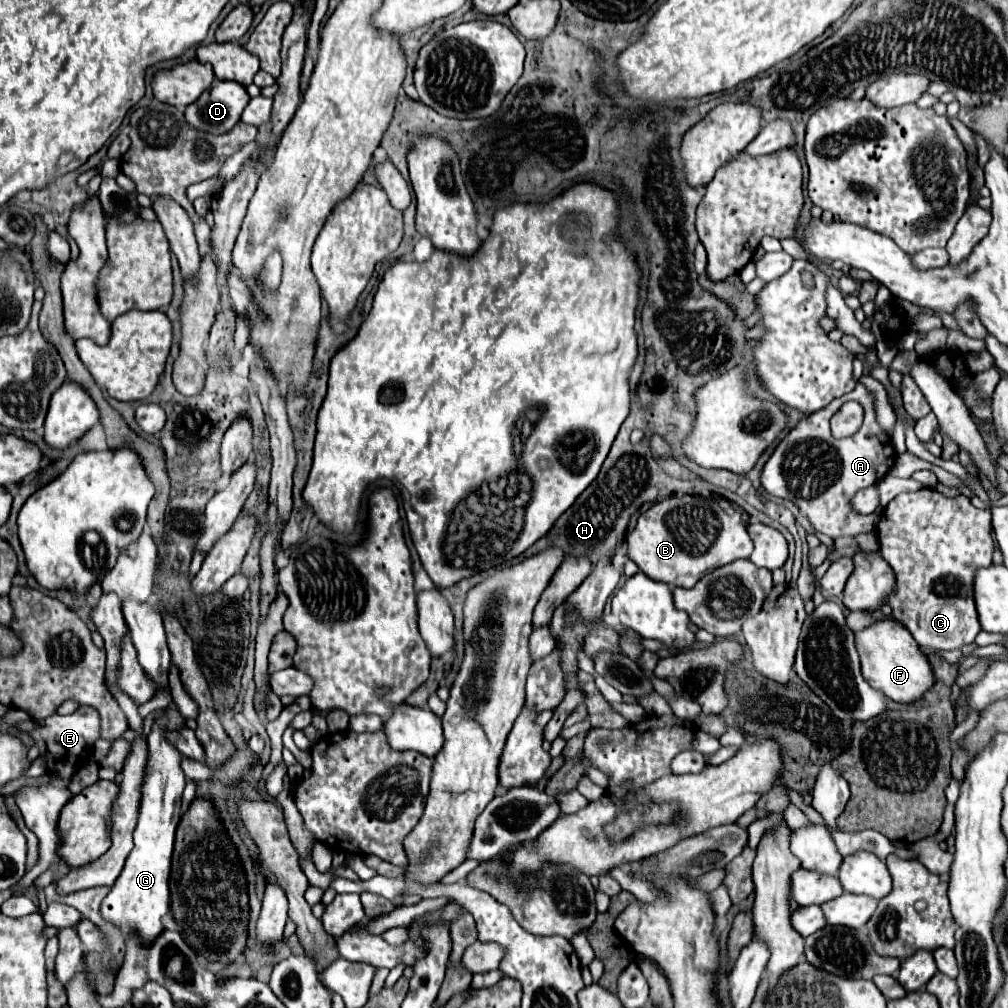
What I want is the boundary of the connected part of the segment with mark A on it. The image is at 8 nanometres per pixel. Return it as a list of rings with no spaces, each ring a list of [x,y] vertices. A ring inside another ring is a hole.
[[[858,383],[852,393],[838,397],[820,413],[804,415],[798,425],[790,429],[790,433],[776,445],[774,453],[762,469],[760,481],[770,495],[794,501],[818,533],[838,539],[844,535],[870,533],[876,529],[876,517],[854,513],[850,499],[856,491],[876,485],[888,473],[892,463],[894,447],[890,437],[876,423],[874,397],[862,383]],[[850,399],[864,407],[864,423],[852,437],[836,439],[830,433],[830,417],[842,407],[842,403]]]

